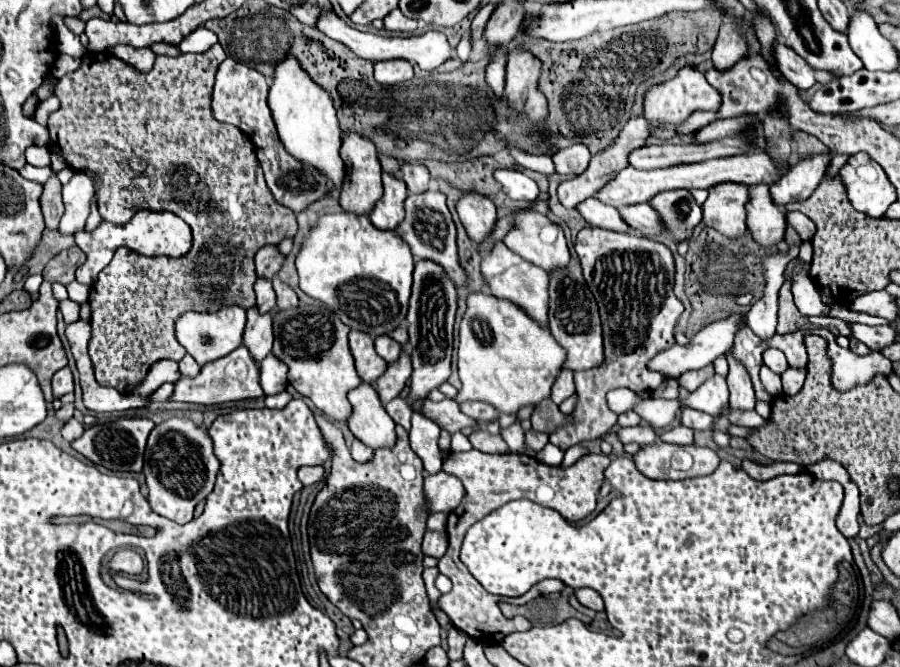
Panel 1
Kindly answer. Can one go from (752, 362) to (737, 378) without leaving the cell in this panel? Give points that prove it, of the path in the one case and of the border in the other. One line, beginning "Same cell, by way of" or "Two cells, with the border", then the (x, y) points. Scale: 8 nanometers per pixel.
Two cells, with the border (731, 351), (731, 356), (733, 356), (733, 358), (737, 362), (740, 362), (746, 368), (749, 378), (751, 379), (757, 400)

